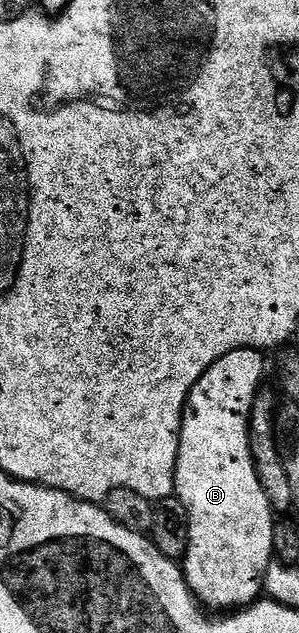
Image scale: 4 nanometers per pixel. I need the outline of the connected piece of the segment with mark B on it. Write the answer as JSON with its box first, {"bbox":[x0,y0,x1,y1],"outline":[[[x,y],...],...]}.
{"bbox":[174,347,274,613],"outline":[[[243,347],[214,361],[214,365],[205,369],[189,388],[178,426],[174,495],[180,498],[184,515],[188,518],[188,531],[186,527],[186,538],[182,543],[182,578],[192,590],[192,597],[197,604],[216,613],[238,609],[255,600],[261,594],[264,573],[274,555],[273,532],[264,531],[266,499],[259,490],[252,491],[251,485],[236,472],[253,470],[251,449],[248,447],[249,415],[257,392],[262,387],[260,378],[264,375],[263,355],[255,347]]]}

